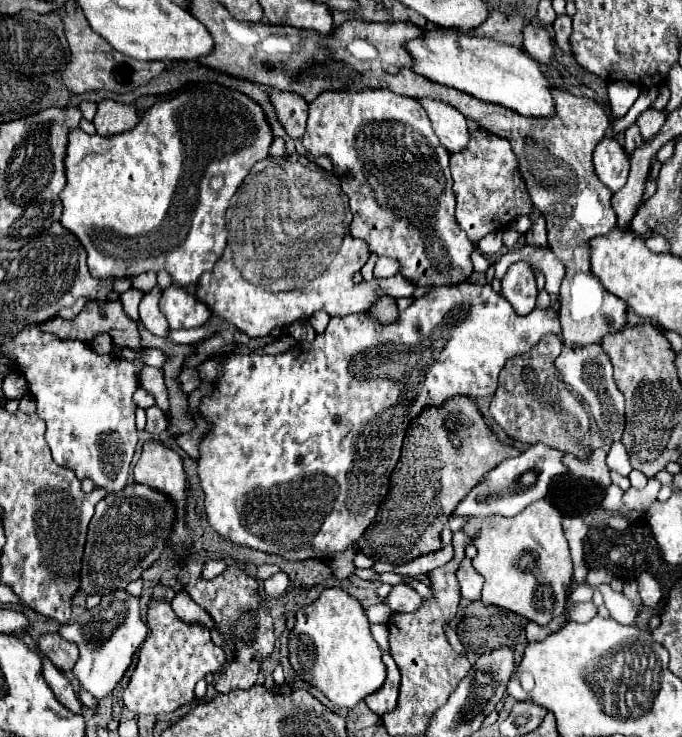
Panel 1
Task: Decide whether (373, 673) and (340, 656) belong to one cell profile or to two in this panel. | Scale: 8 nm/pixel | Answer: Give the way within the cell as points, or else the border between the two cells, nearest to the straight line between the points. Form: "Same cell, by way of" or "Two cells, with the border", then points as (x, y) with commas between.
Same cell, by way of (369, 677)

